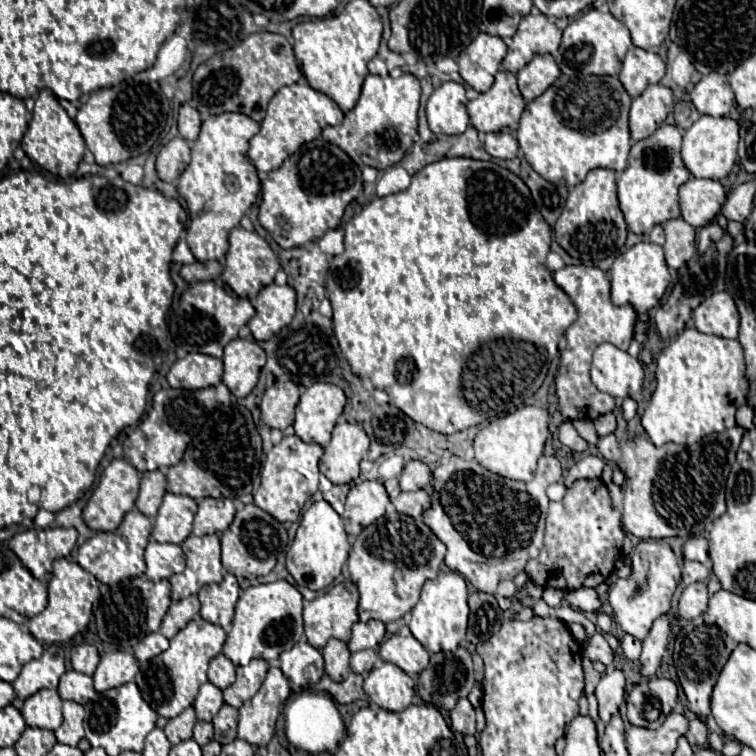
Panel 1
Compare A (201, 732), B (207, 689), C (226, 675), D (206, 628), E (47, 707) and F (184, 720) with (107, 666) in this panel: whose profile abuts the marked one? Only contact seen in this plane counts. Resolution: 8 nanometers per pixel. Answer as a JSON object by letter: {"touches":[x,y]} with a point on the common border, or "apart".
{"A":"apart","B":"apart","C":"apart","D":{"touches":[137,672]},"E":"apart","F":"apart"}

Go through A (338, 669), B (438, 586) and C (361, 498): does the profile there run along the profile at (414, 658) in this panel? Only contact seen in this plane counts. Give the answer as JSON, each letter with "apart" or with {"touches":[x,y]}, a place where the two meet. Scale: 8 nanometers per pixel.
{"A":"apart","B":{"touches":[421,644]},"C":"apart"}

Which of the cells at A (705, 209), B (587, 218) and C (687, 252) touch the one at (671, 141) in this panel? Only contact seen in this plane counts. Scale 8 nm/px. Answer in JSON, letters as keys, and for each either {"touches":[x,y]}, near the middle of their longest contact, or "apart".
{"A":{"touches":[678,196]},"B":{"touches":[622,214]},"C":{"touches":[671,219]}}

